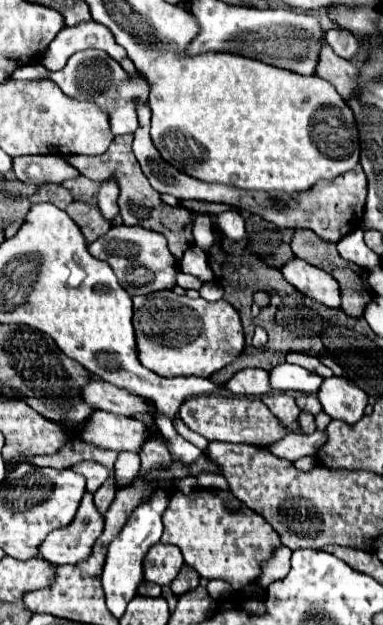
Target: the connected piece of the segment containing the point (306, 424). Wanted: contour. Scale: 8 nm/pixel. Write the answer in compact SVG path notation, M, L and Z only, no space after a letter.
M301 411L301 415L297 417L297 423L299 423L299 429L301 429L301 433L313 433L315 431L315 417L311 415L311 413L305 413L305 411Z

